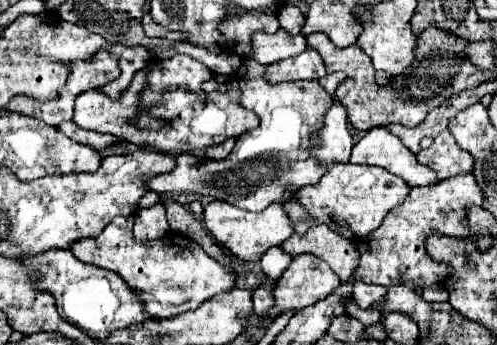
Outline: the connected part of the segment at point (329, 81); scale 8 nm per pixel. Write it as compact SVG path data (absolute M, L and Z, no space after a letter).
M333 72L333 74L323 76L323 78L319 80L319 84L321 84L321 86L323 86L323 88L329 92L329 94L335 94L337 86L339 86L343 80L347 80L345 72Z

